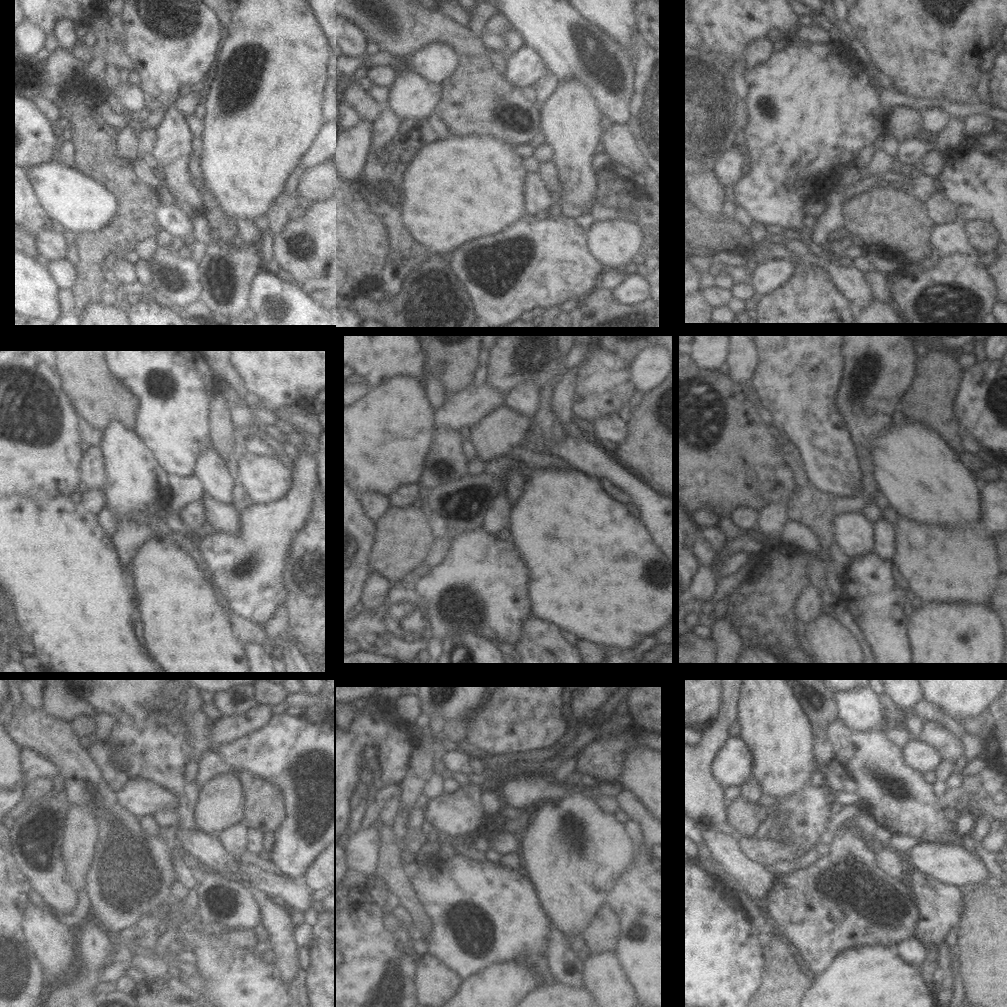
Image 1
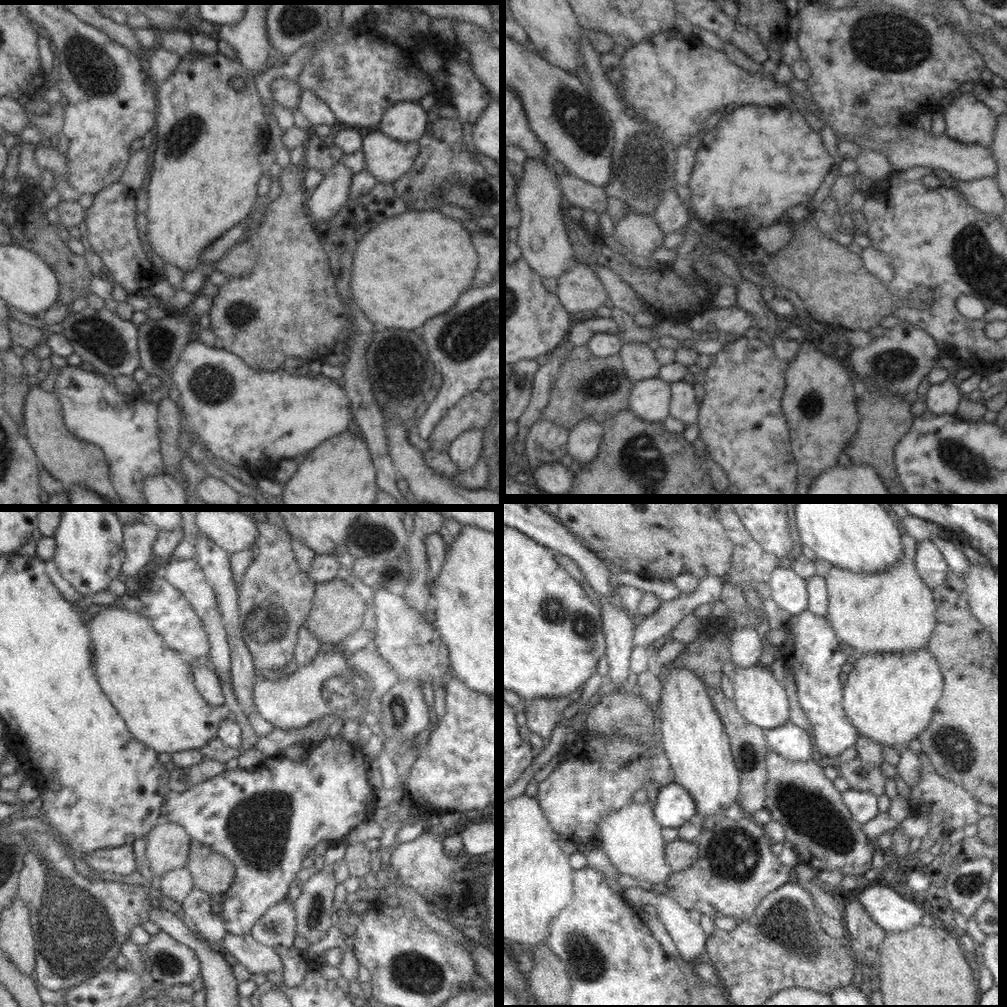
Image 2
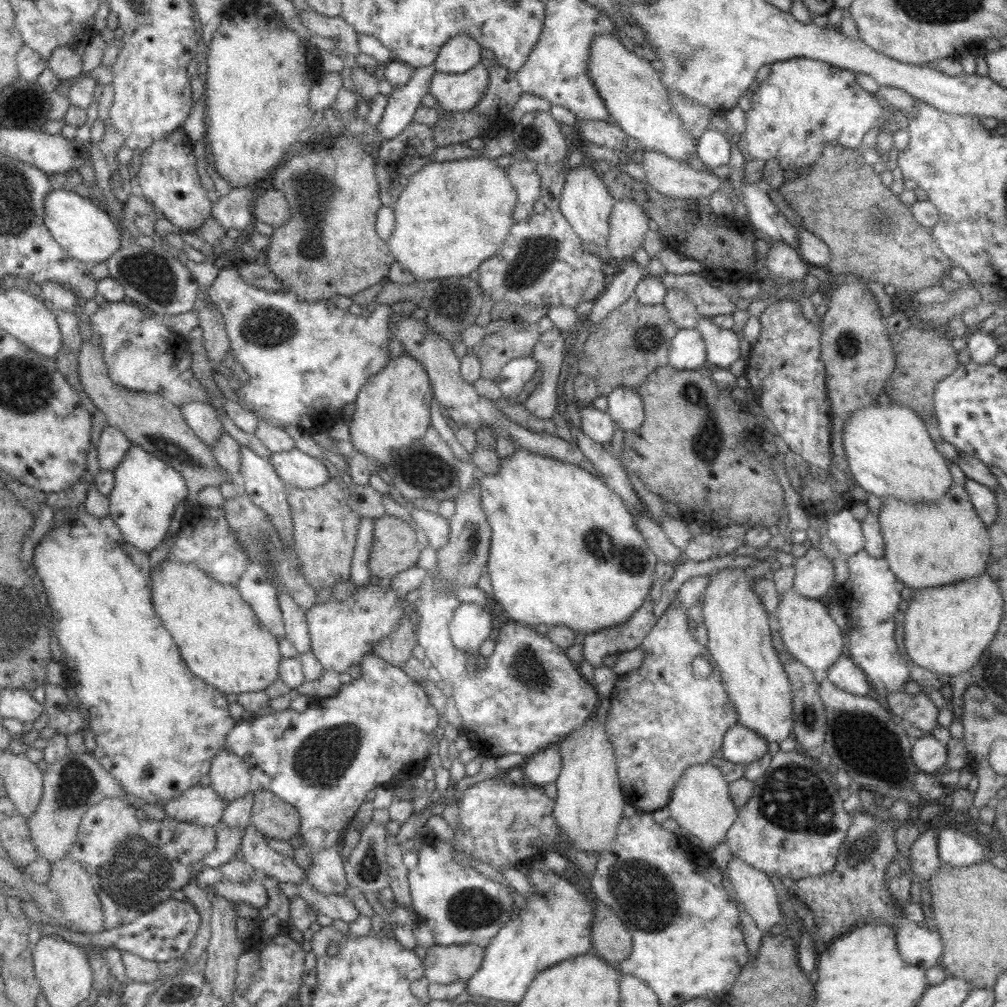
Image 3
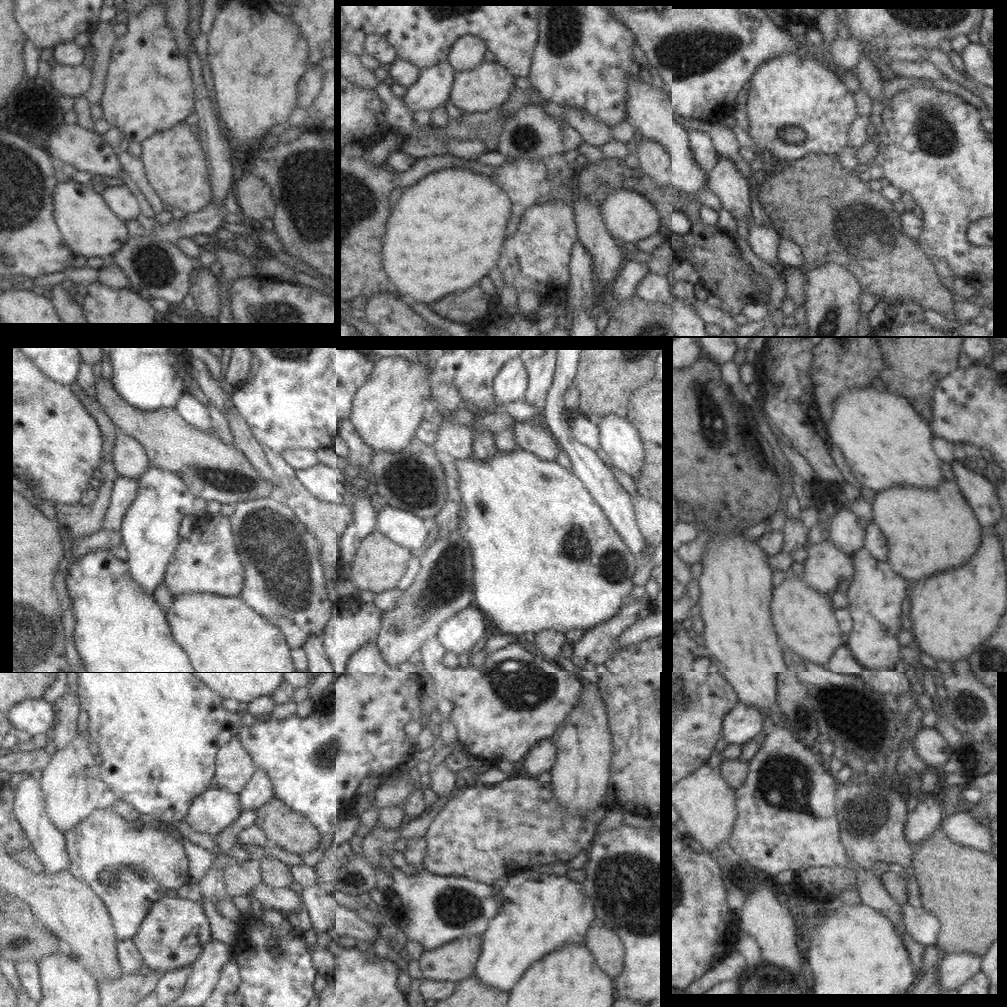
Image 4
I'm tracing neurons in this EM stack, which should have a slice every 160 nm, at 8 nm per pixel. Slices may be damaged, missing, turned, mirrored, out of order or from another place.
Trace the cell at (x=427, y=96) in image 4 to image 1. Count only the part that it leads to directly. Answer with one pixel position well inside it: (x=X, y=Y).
(x=351, y=146)

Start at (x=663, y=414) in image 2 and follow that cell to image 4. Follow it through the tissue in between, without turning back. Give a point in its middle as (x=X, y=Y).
(x=683, y=352)

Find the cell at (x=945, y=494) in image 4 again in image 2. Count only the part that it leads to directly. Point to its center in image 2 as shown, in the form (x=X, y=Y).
(x=892, y=612)

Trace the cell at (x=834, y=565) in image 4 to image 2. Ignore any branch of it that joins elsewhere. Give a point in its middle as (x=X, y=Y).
(x=746, y=647)

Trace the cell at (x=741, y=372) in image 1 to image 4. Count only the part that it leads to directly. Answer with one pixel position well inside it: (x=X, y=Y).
(x=685, y=327)

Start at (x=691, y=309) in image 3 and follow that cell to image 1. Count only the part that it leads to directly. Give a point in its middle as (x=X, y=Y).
(x=695, y=312)

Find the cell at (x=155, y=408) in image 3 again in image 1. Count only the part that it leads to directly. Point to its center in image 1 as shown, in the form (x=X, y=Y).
(x=79, y=358)

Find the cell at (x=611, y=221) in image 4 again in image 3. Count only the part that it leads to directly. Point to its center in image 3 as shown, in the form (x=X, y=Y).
(x=627, y=224)

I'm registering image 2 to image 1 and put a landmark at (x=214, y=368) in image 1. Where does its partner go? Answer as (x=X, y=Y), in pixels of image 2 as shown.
(x=174, y=412)

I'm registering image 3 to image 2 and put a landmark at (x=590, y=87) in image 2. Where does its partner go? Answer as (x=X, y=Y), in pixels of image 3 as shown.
(x=634, y=40)

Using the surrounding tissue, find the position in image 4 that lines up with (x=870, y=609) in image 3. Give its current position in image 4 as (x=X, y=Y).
(x=872, y=611)

